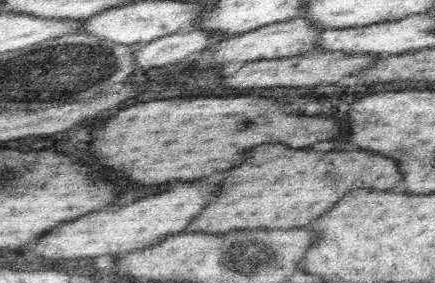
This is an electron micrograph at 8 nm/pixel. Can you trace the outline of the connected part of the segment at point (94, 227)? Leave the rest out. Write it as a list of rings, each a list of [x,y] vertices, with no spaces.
[[[185,182],[175,186],[173,190],[165,190],[155,196],[141,198],[137,202],[131,202],[117,210],[103,210],[103,212],[91,212],[87,216],[81,216],[79,220],[73,220],[69,224],[57,226],[53,232],[43,236],[39,242],[31,244],[29,250],[43,256],[43,258],[95,258],[103,254],[117,254],[123,256],[139,248],[145,248],[164,238],[183,233],[185,228],[197,218],[199,212],[203,212],[209,204],[213,204],[217,196],[219,186],[217,184],[197,184],[197,182]]]

